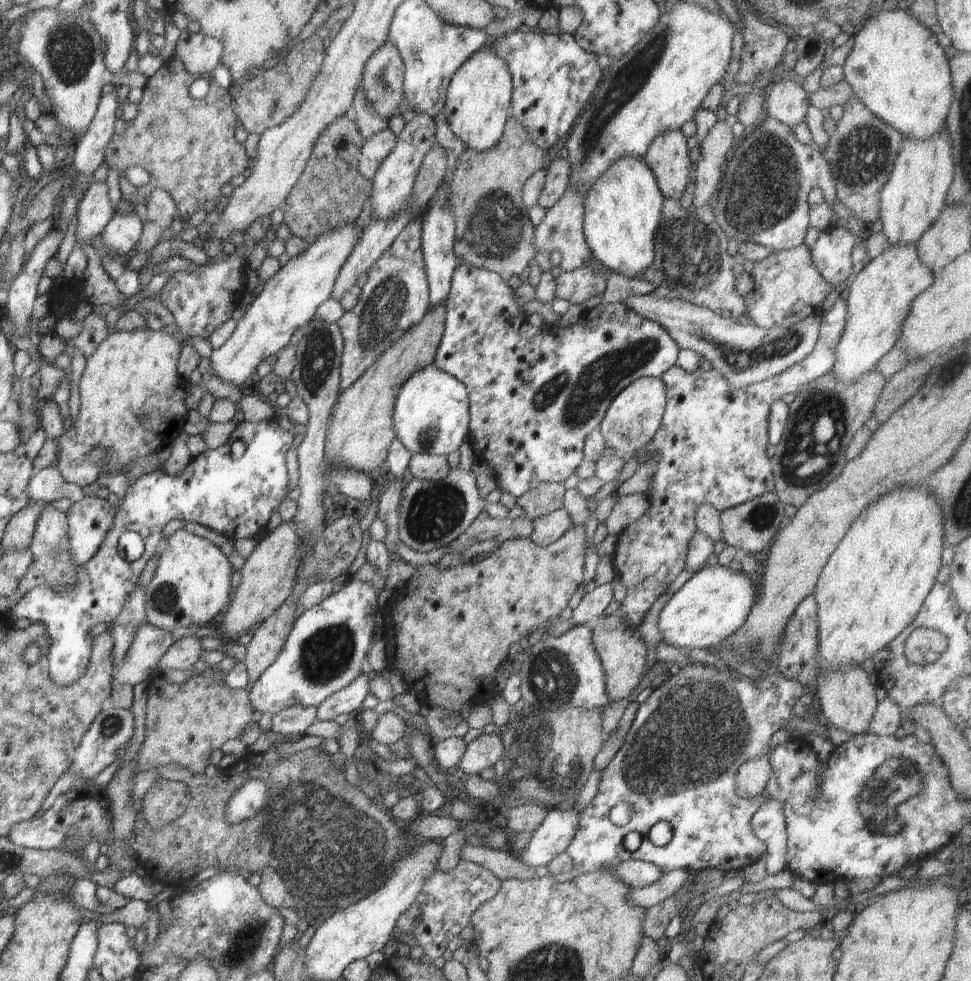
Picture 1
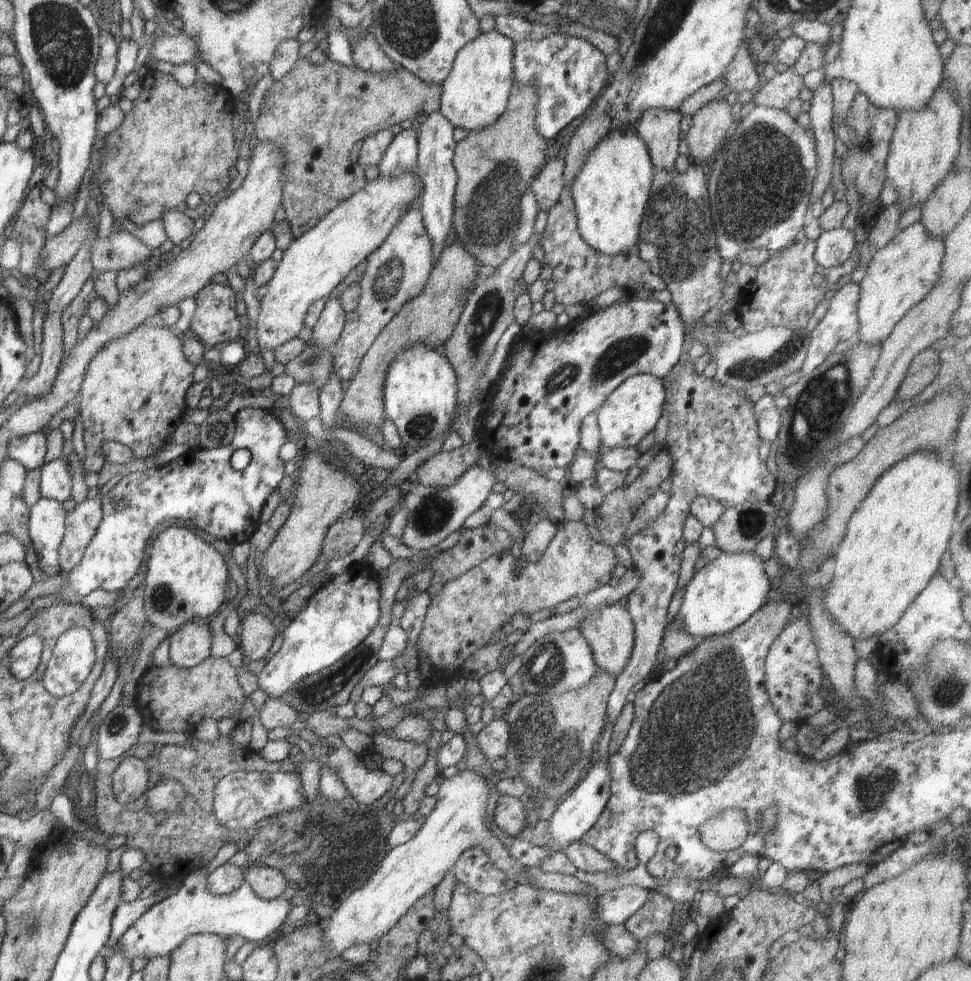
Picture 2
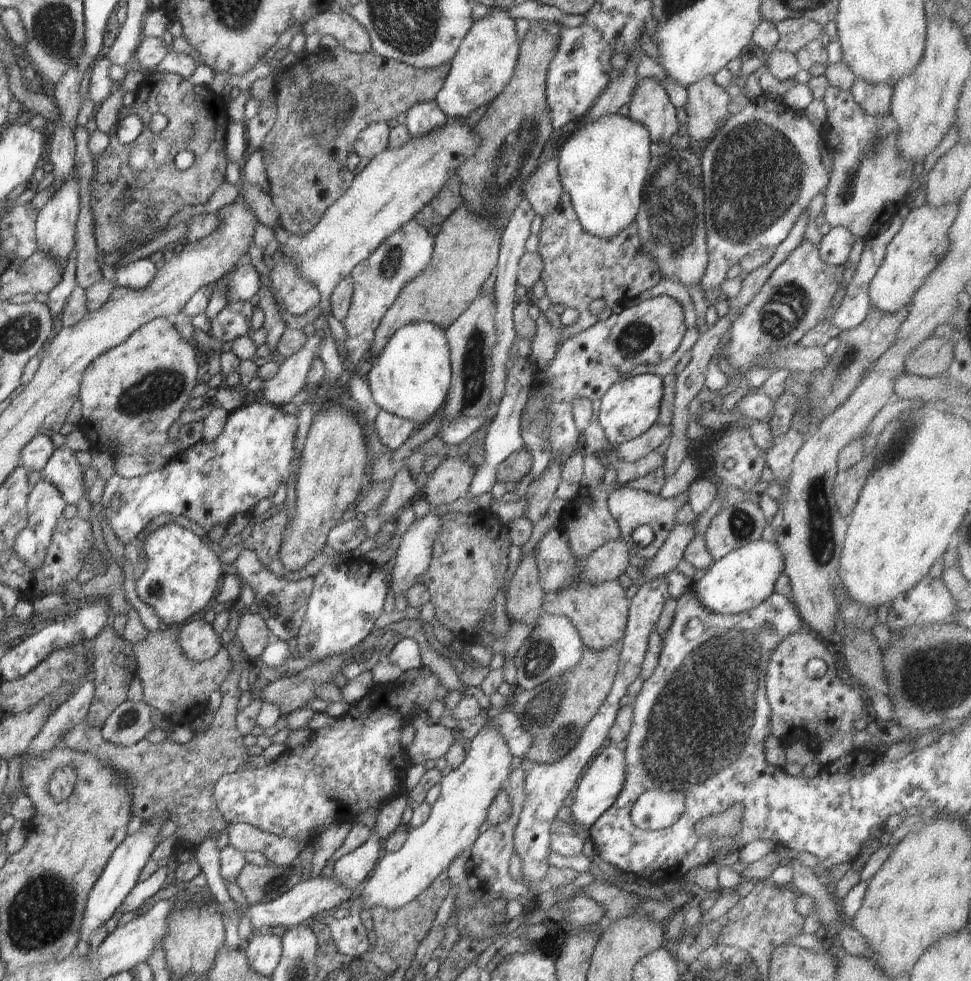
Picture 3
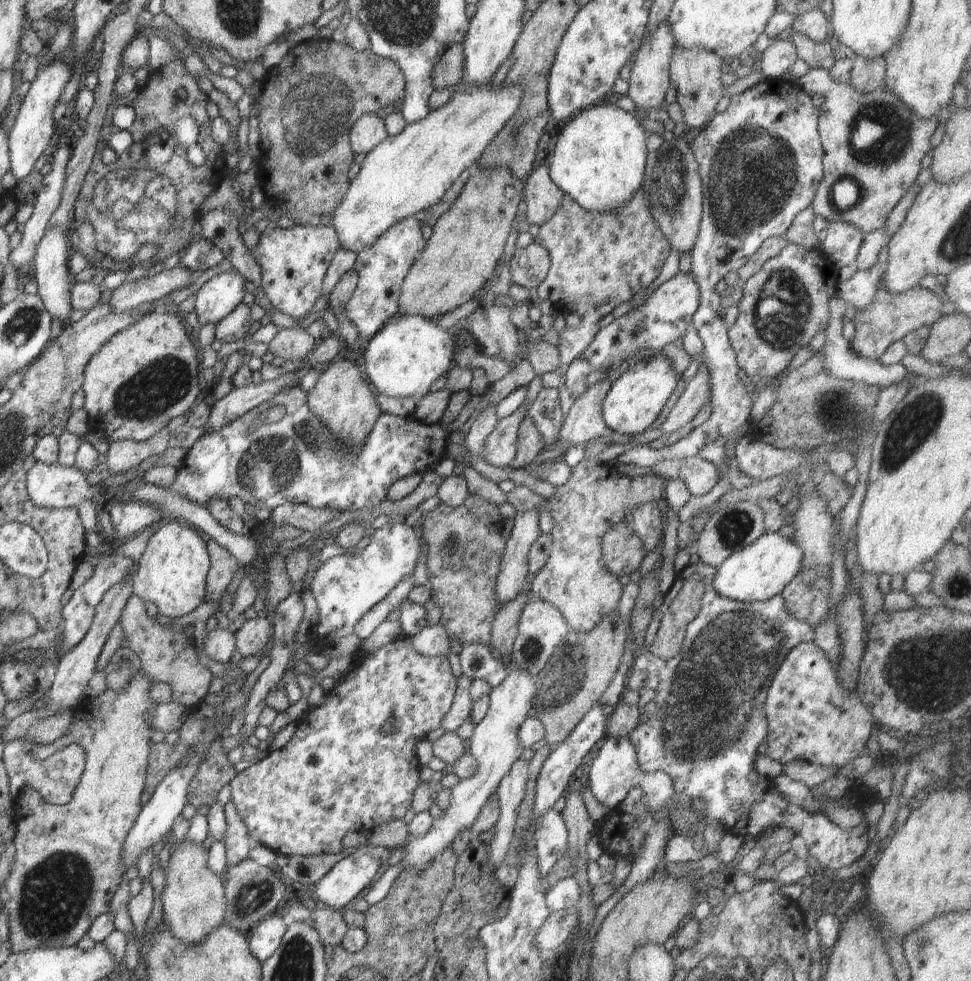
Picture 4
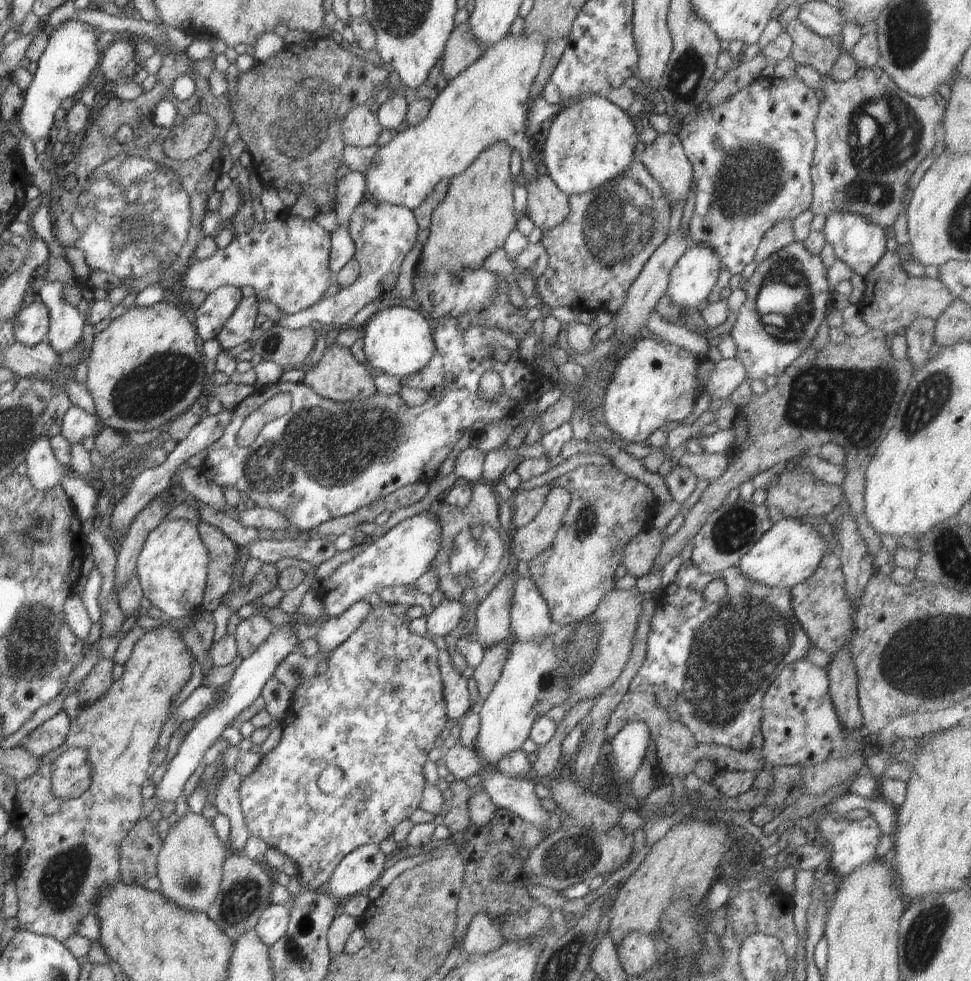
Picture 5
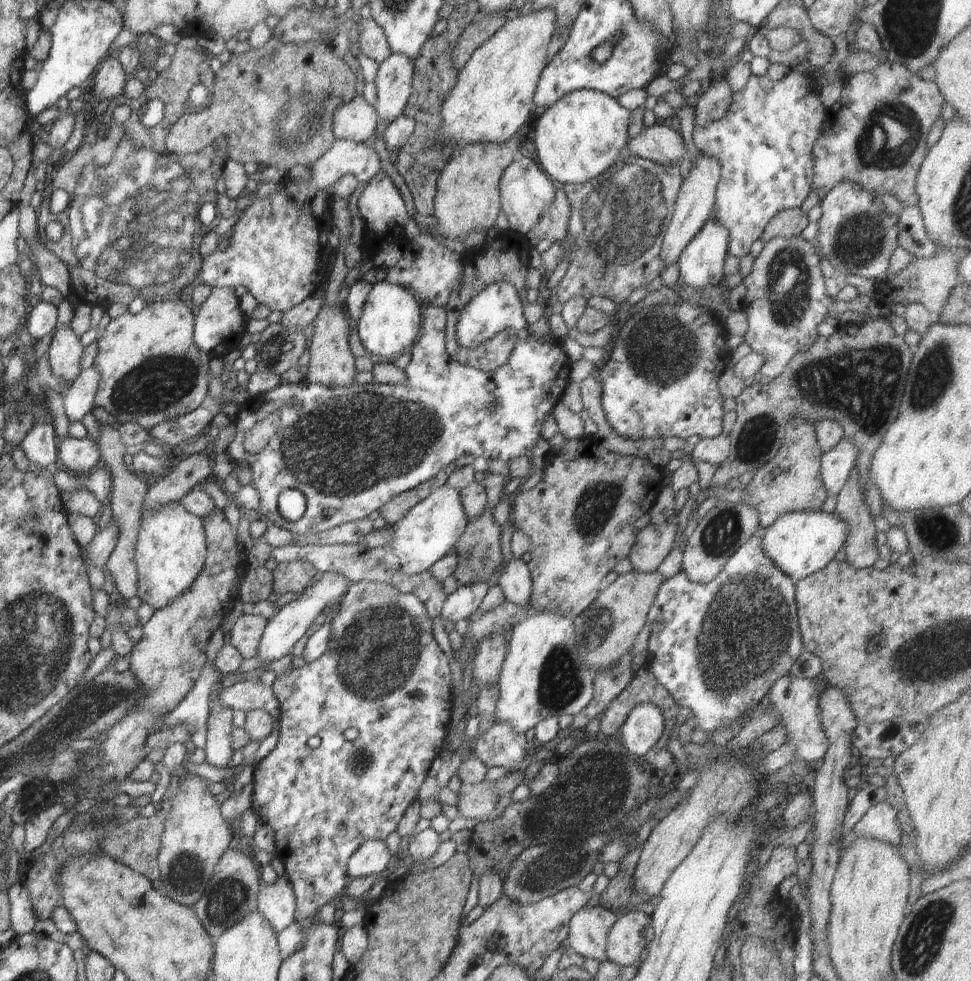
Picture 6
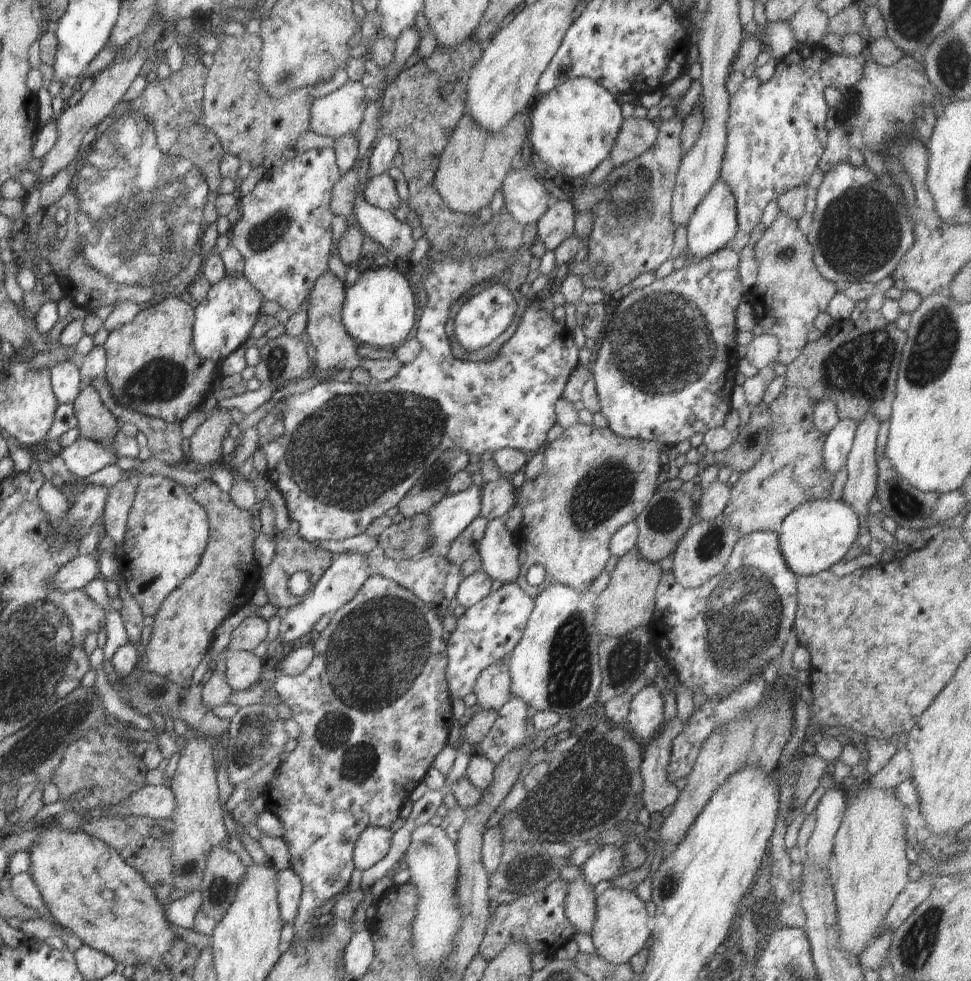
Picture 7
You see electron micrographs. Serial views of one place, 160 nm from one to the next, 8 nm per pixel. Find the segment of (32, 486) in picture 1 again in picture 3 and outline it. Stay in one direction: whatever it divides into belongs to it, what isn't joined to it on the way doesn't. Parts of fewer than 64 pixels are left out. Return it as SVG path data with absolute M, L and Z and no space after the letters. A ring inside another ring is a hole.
M66 445L55 449L52 456L48 459L46 466L43 468L42 477L48 479L52 484L58 487L67 504L78 504L78 500L87 496L87 491L84 487L83 473L84 469L76 461L75 452Z

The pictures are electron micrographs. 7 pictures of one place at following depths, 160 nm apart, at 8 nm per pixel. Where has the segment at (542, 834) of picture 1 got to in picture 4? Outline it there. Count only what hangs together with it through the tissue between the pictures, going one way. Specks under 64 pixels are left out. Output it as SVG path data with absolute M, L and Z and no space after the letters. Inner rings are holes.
M608 736L606 744L597 753L594 753L594 760L590 762L590 770L588 772L590 776L587 788L607 812L616 808L626 798L628 792L635 787L644 788L646 794L654 792L656 798L660 798L660 796L664 798L664 794L666 794L666 812L673 806L673 798L676 792L674 792L671 779L661 771L644 773L638 765L636 750L627 737Z

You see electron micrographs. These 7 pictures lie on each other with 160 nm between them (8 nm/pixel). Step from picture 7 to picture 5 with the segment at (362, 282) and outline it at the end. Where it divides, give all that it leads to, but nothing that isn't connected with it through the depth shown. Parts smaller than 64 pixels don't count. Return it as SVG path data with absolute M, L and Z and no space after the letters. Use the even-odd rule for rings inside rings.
M390 306L373 314L361 329L368 364L382 370L382 374L400 378L403 383L411 382L416 374L425 375L426 364L432 360L432 356L436 356L433 325L421 310Z

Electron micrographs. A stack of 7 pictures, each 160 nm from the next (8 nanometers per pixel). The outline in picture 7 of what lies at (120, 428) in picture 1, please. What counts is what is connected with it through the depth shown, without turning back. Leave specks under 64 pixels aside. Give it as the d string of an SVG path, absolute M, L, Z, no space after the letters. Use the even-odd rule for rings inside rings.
M179 297L159 299L150 306L142 307L132 322L109 332L103 348L107 358L104 380L116 400L126 410L161 419L168 424L181 423L193 410L198 410L213 387L213 377L219 363L200 357L193 344L194 309Z

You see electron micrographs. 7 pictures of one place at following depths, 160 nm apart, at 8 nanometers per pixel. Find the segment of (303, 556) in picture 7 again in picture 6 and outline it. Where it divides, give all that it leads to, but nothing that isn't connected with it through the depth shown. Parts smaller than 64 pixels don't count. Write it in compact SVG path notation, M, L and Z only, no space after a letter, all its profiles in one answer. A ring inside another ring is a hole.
M302 560L291 561L288 563L278 563L274 574L274 592L283 595L287 592L302 592L310 585L314 576L318 572L310 562Z

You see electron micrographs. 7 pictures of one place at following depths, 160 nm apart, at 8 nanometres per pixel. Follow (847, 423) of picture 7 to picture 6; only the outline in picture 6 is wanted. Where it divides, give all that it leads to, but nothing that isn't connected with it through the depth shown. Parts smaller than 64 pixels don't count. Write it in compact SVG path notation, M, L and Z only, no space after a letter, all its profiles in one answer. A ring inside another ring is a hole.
M845 437L824 454L824 482L830 495L838 495L844 488L858 459L858 450Z

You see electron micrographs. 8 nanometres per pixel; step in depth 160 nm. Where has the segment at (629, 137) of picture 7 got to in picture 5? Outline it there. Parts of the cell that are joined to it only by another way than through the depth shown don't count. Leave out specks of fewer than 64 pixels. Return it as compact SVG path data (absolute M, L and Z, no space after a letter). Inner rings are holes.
M659 135L638 161L652 174L672 209L676 204L686 204L692 190L693 167L686 156L678 135Z

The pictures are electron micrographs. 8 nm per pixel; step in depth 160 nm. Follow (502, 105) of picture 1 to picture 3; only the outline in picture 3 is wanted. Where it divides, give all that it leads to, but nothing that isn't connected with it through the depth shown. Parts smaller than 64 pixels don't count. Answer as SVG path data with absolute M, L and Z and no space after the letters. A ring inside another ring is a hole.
M493 6L483 18L474 21L451 60L448 76L436 95L440 110L450 118L466 119L470 112L496 99L514 74L519 45L515 20L506 9Z

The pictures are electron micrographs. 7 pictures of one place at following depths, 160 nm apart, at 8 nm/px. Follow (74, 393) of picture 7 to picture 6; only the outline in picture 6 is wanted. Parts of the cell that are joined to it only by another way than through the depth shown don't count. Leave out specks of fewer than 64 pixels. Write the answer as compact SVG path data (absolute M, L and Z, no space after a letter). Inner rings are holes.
M66 324L64 328L55 328L48 354L54 378L73 384L81 374L80 359L83 352L80 336L74 334L70 324Z

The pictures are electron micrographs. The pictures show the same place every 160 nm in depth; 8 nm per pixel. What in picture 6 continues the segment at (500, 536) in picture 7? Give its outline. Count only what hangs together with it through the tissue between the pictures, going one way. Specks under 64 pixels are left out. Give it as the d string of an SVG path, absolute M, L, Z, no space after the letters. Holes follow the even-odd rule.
M510 558L503 562L498 568L498 586L504 591L505 600L522 606L530 607L530 596L532 596L533 583L528 566L522 559Z

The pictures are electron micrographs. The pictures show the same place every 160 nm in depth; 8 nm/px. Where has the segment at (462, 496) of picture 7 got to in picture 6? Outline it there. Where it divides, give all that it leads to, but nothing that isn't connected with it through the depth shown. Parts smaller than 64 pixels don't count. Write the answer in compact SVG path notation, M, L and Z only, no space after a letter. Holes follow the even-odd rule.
M447 485L442 486L410 508L408 514L393 526L394 540L377 551L377 559L388 572L404 572L412 576L424 570L430 571L436 562L453 551L453 547L464 534L468 520L460 504L458 491Z

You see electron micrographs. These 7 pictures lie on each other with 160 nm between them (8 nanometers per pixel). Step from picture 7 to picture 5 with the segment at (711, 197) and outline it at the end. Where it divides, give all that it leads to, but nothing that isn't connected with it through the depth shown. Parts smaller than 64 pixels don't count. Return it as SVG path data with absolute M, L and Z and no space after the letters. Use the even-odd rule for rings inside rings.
M696 245L686 250L668 280L666 295L677 312L694 312L708 302L708 296L718 282L720 260L704 246Z

